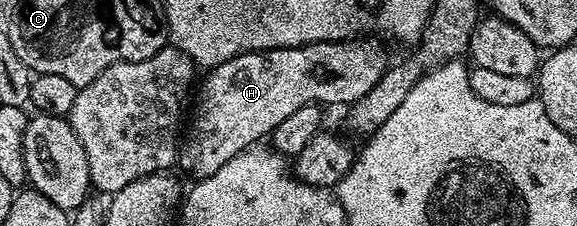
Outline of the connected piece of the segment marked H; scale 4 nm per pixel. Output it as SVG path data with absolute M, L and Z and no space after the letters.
M369 39L247 51L210 68L199 91L191 128L186 128L179 148L178 170L192 175L192 180L204 179L217 173L225 161L233 161L233 157L266 140L297 109L310 103L341 107L355 103L377 85L389 66L382 47Z

